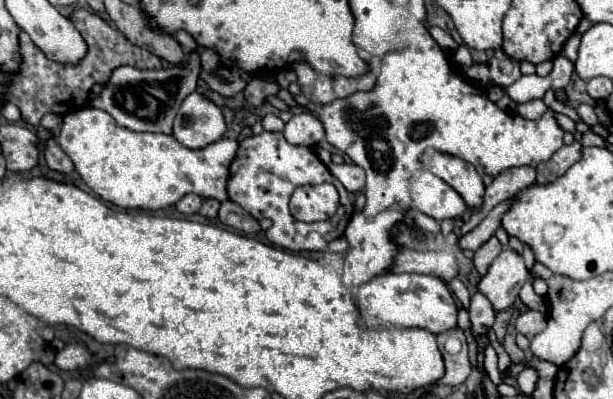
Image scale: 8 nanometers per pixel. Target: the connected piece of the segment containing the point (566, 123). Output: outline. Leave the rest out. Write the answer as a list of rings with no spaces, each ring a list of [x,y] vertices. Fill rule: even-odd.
[[[556,115],[556,119],[558,119],[558,125],[560,125],[564,131],[570,131],[576,141],[582,139],[582,133],[576,131],[576,123],[574,123],[570,117],[566,117],[566,115]]]

